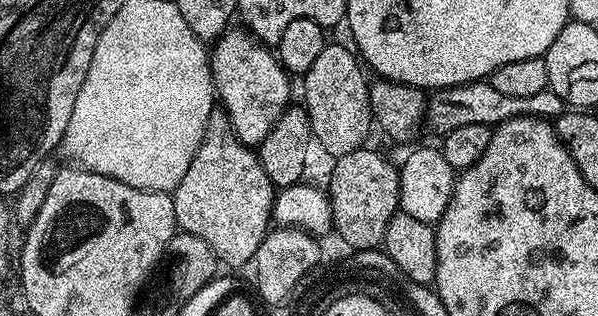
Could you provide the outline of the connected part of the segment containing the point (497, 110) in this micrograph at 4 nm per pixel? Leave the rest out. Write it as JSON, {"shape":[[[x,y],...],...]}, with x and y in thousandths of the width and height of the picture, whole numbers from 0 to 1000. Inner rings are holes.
{"shape":[[[806,250],[784,266],[769,266],[764,278],[737,278],[724,288],[712,316],[712,392],[731,424],[741,424],[781,392],[828,399],[861,367],[905,367],[908,380],[923,386],[945,351],[943,316],[933,310],[933,297],[926,297],[921,285],[893,297],[893,310],[853,310],[834,285],[826,285],[826,272],[814,250]]]}

